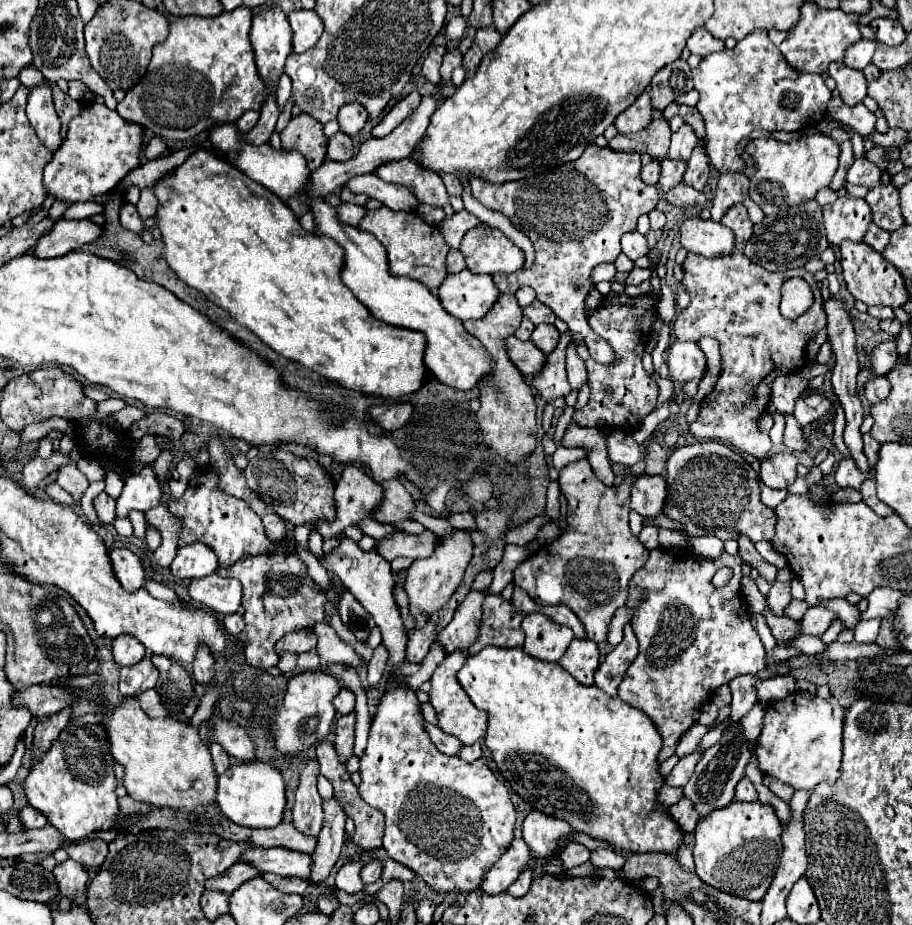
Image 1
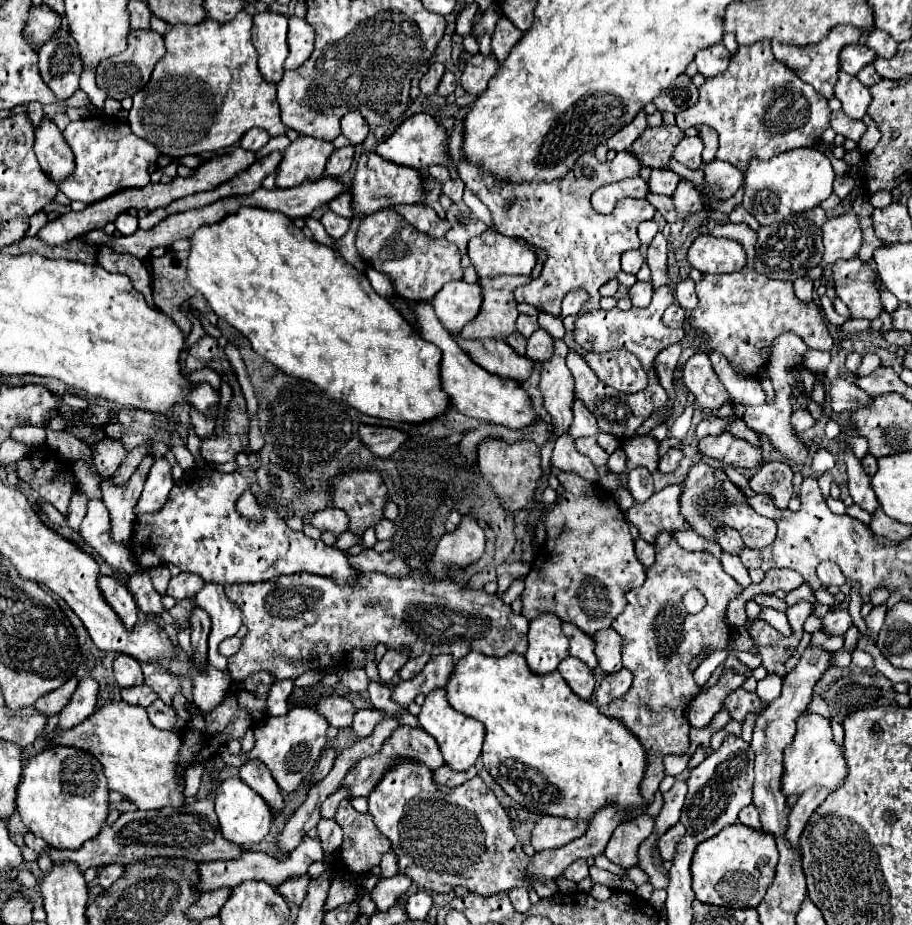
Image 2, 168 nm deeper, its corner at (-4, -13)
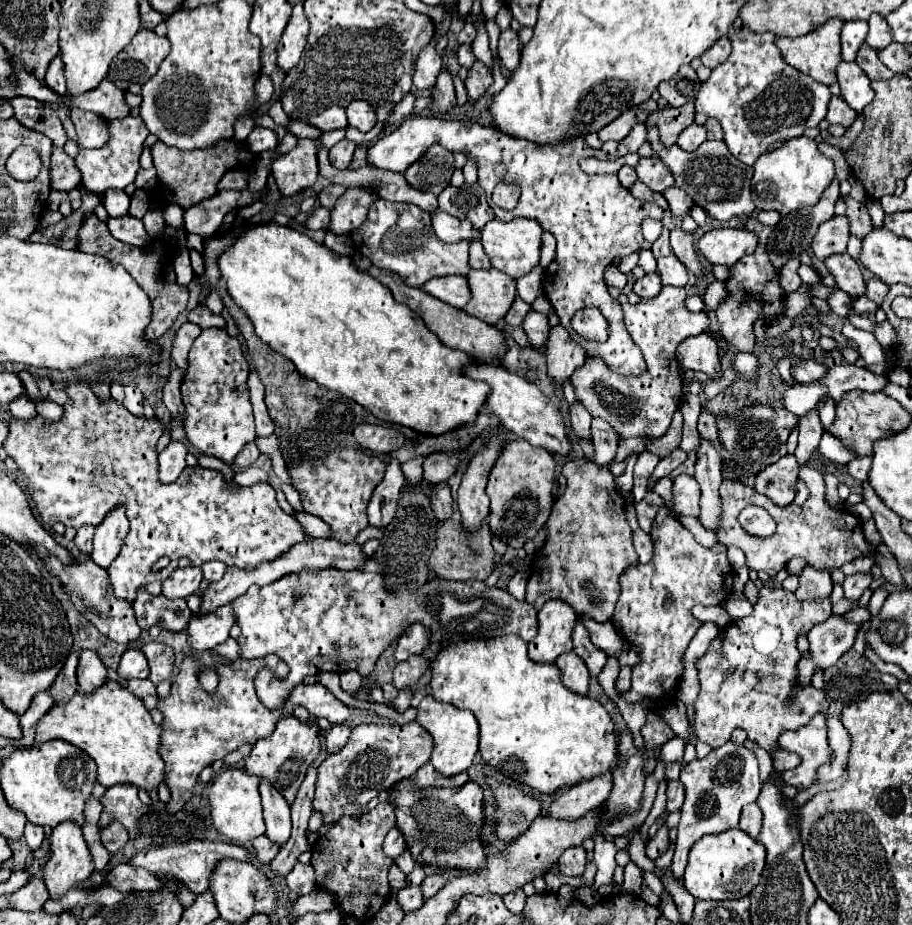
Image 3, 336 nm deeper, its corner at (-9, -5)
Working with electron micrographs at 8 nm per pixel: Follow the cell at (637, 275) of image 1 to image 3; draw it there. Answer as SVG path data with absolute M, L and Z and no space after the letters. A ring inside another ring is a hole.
M646 273L642 279L634 283L634 293L638 297L656 297L660 289L662 289L662 283L660 283L658 273Z

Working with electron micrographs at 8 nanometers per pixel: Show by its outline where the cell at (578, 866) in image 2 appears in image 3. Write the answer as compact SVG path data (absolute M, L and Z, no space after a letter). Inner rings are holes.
M570 847L558 859L558 869L562 875L580 877L586 865L586 851L584 847Z

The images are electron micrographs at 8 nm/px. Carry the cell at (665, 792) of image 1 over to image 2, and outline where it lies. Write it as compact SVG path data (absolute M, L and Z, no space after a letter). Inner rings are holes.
M647 813L635 817L633 821L621 823L613 833L611 843L607 845L605 855L623 869L633 867L637 863L637 847L641 845L643 839L649 837L653 827L655 827L655 817Z

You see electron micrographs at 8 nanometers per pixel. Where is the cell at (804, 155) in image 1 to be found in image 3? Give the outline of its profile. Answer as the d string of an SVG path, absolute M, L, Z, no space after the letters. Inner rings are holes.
M808 137L790 139L784 147L764 153L754 163L754 177L752 177L752 201L758 211L778 211L788 215L802 207L810 207L818 203L826 185L834 179L834 163L832 159L824 157L816 143Z

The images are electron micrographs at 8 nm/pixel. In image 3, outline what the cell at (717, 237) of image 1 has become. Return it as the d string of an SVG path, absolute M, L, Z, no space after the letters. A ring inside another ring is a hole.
M712 229L700 241L700 253L714 265L732 267L758 245L758 237L746 229Z

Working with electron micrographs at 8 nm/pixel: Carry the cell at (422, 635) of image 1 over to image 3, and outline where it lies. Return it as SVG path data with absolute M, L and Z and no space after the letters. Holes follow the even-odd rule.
M412 655L410 659L406 659L406 661L396 665L394 677L392 677L392 685L398 691L402 691L402 689L418 683L424 677L424 673L428 673L428 669L430 669L430 661L428 659L424 659L422 655Z

